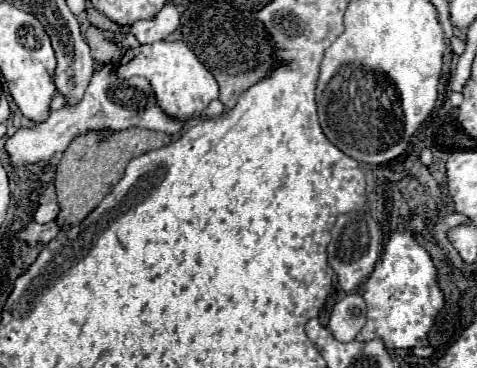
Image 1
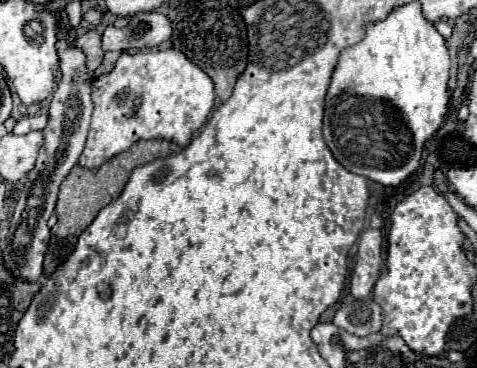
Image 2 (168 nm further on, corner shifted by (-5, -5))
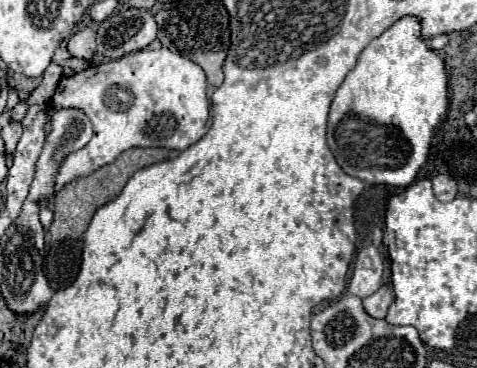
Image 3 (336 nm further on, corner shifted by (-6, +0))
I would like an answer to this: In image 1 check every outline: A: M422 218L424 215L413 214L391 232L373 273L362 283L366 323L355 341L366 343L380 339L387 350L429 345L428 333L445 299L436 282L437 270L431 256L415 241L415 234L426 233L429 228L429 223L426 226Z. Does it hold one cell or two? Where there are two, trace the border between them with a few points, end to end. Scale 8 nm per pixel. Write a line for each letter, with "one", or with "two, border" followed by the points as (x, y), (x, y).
A: one

